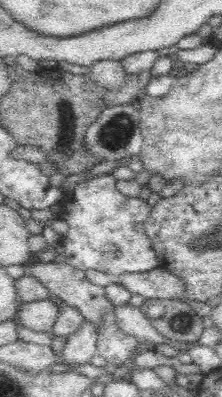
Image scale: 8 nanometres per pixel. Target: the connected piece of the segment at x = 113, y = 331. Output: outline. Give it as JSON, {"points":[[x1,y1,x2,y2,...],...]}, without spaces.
{"points":[[35,260,26,264,26,273,39,279,47,288,51,295,56,295,63,299,65,306,75,307,82,313,85,321,93,323,96,328,95,353,103,357,108,363,125,365,132,353,140,349,140,340,132,335,128,335,116,324,114,317,115,305,110,302,102,286,98,286,84,275,84,271,72,267,69,263,50,262,42,263]]}

